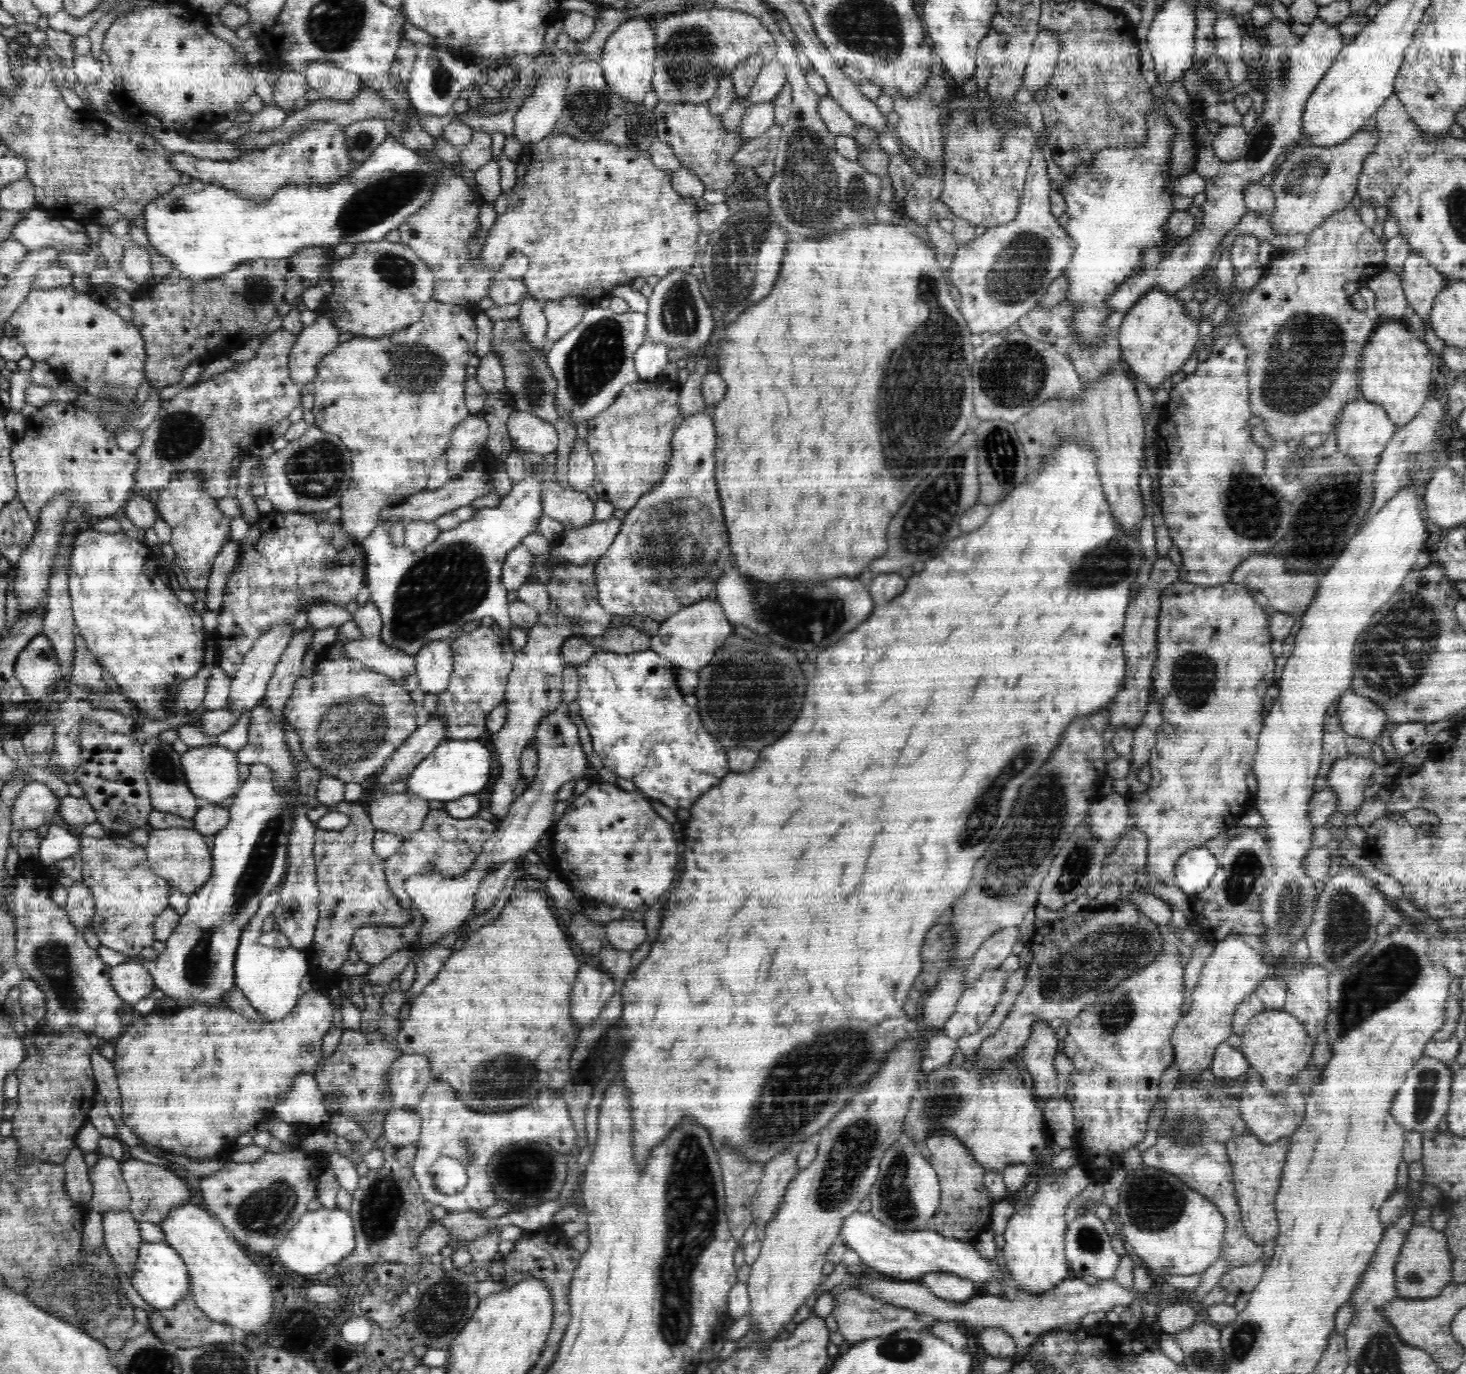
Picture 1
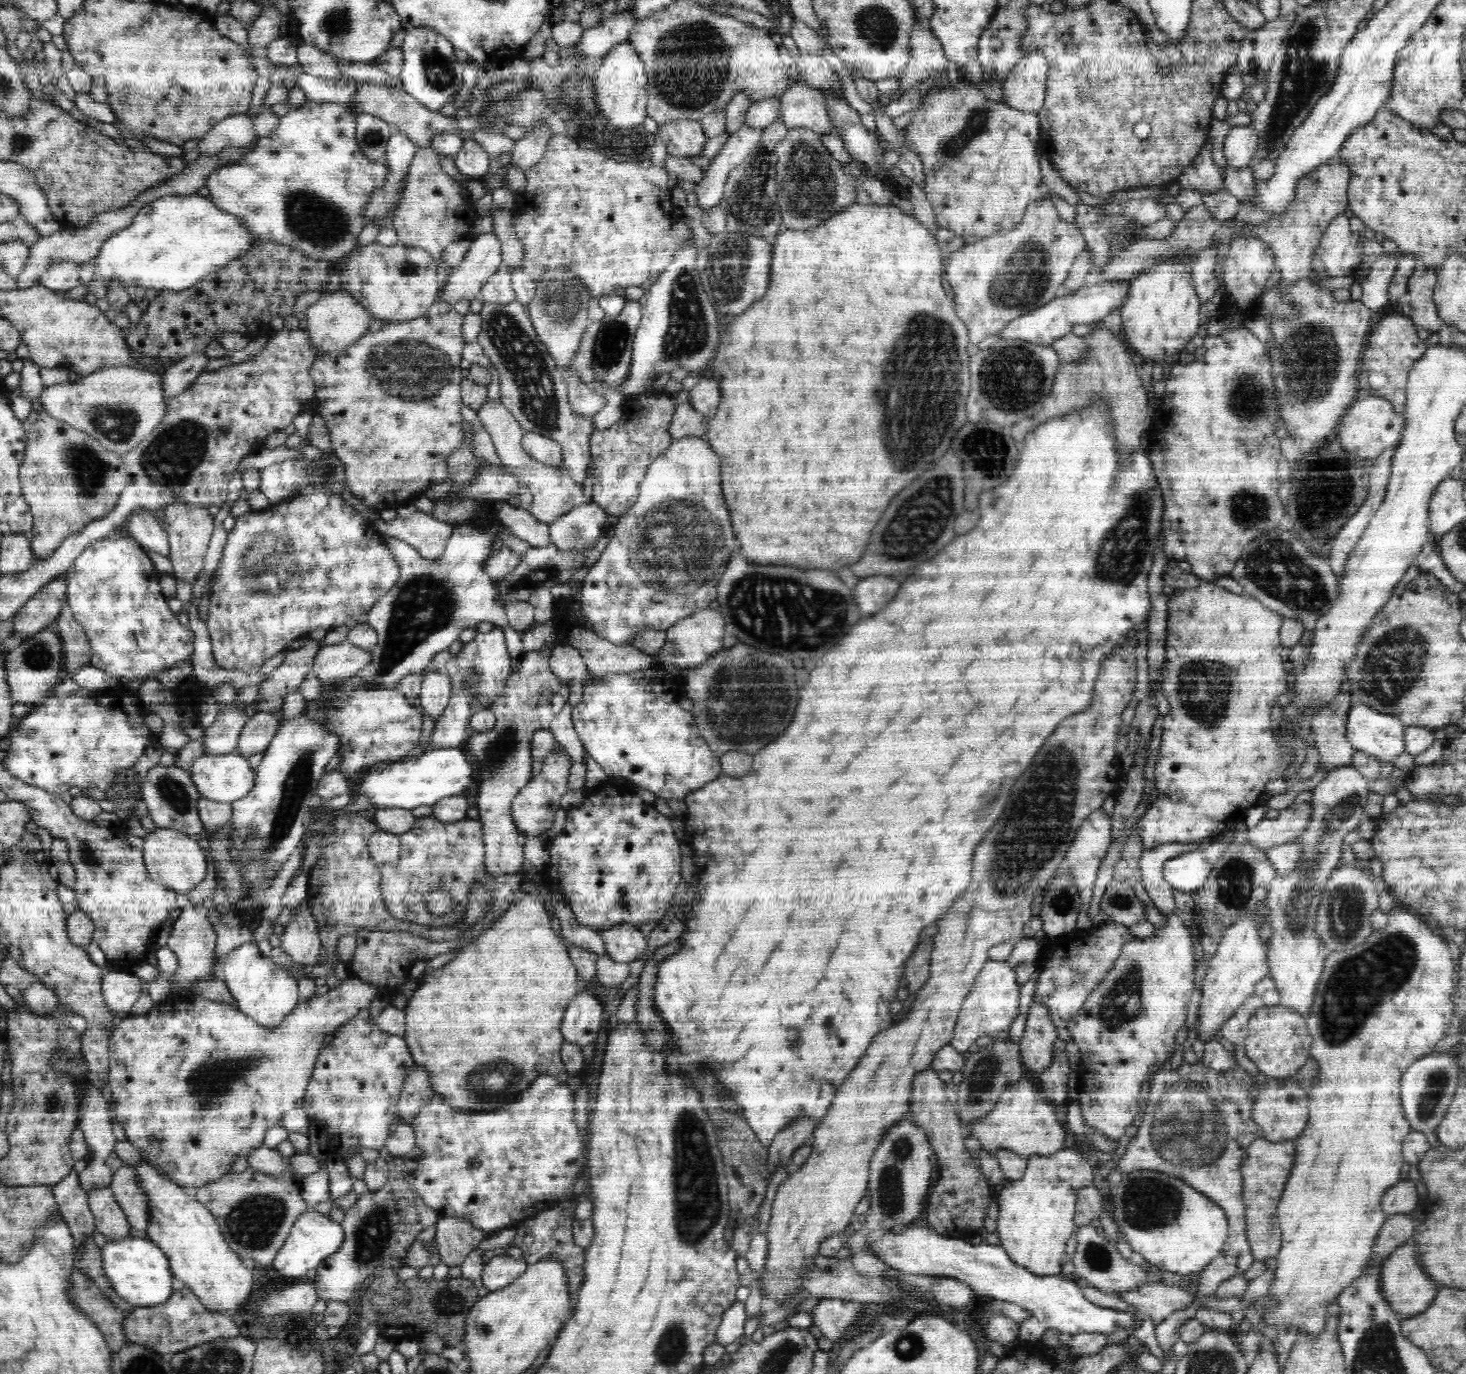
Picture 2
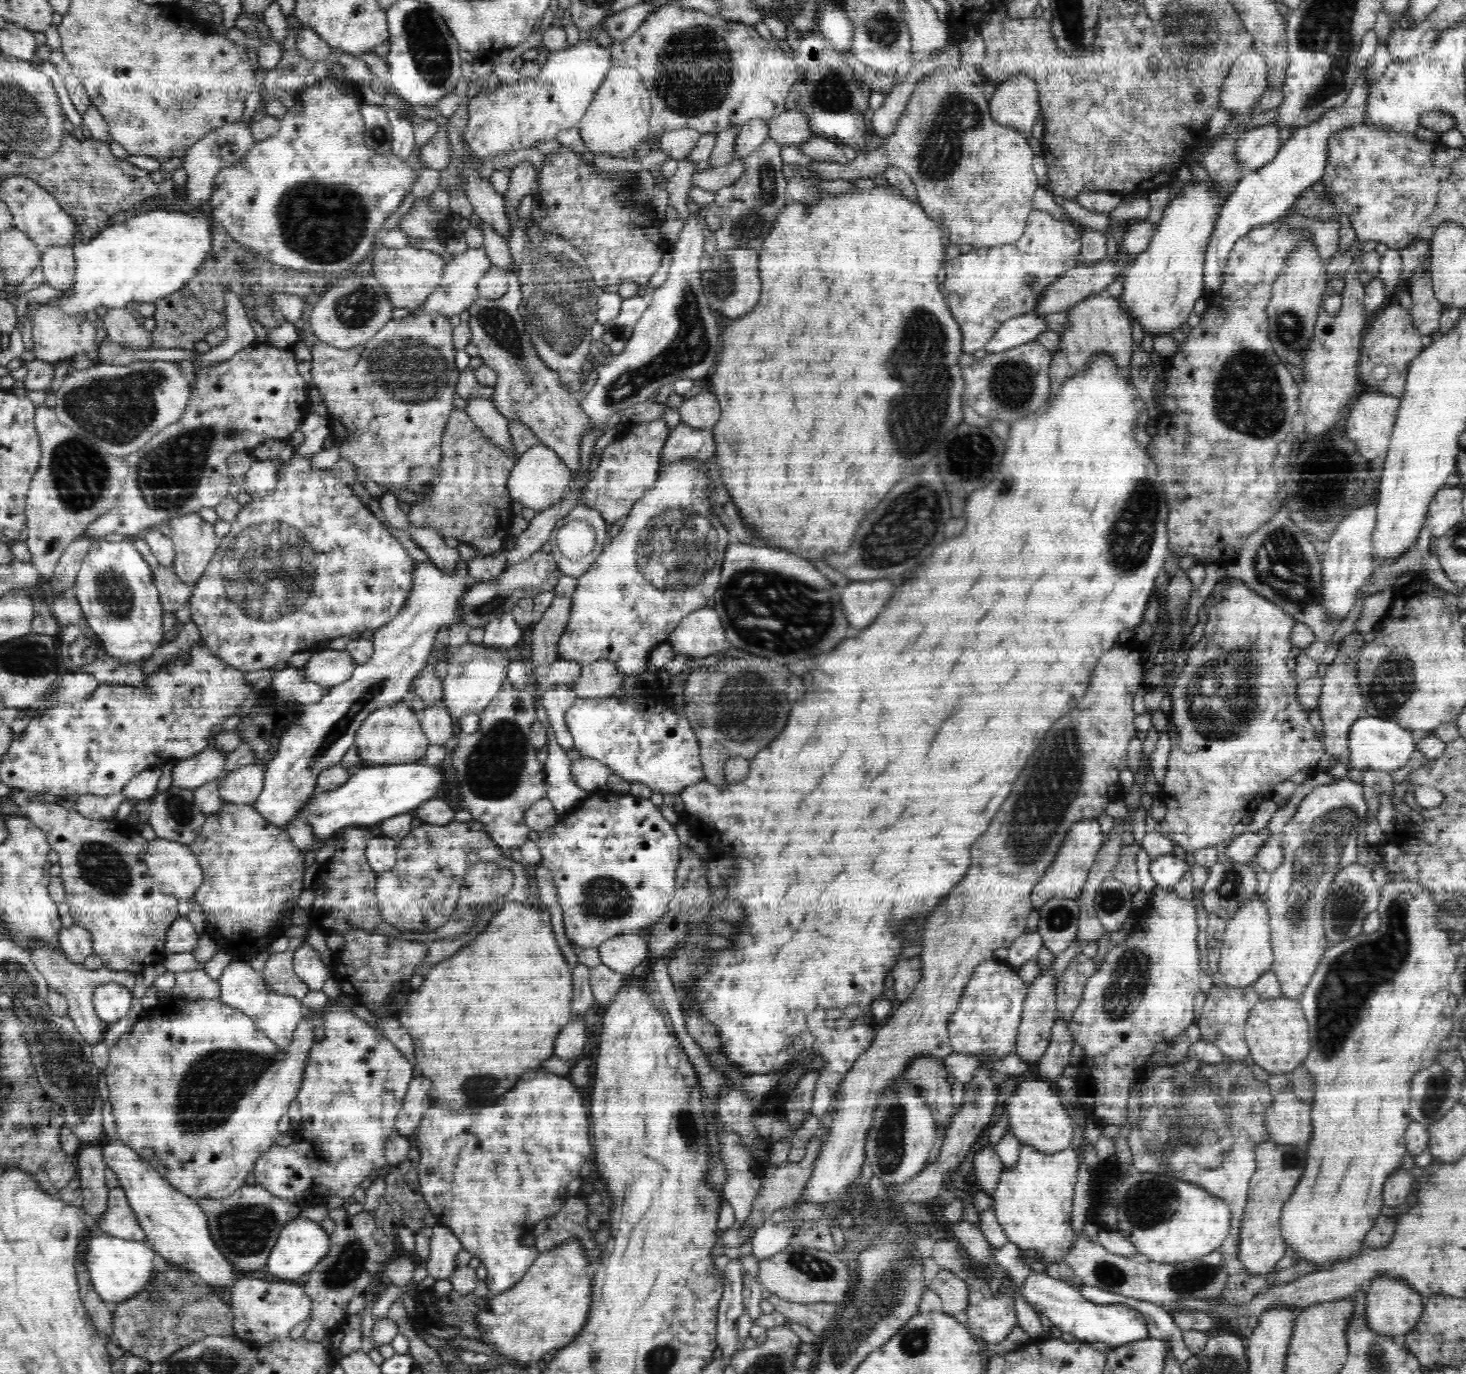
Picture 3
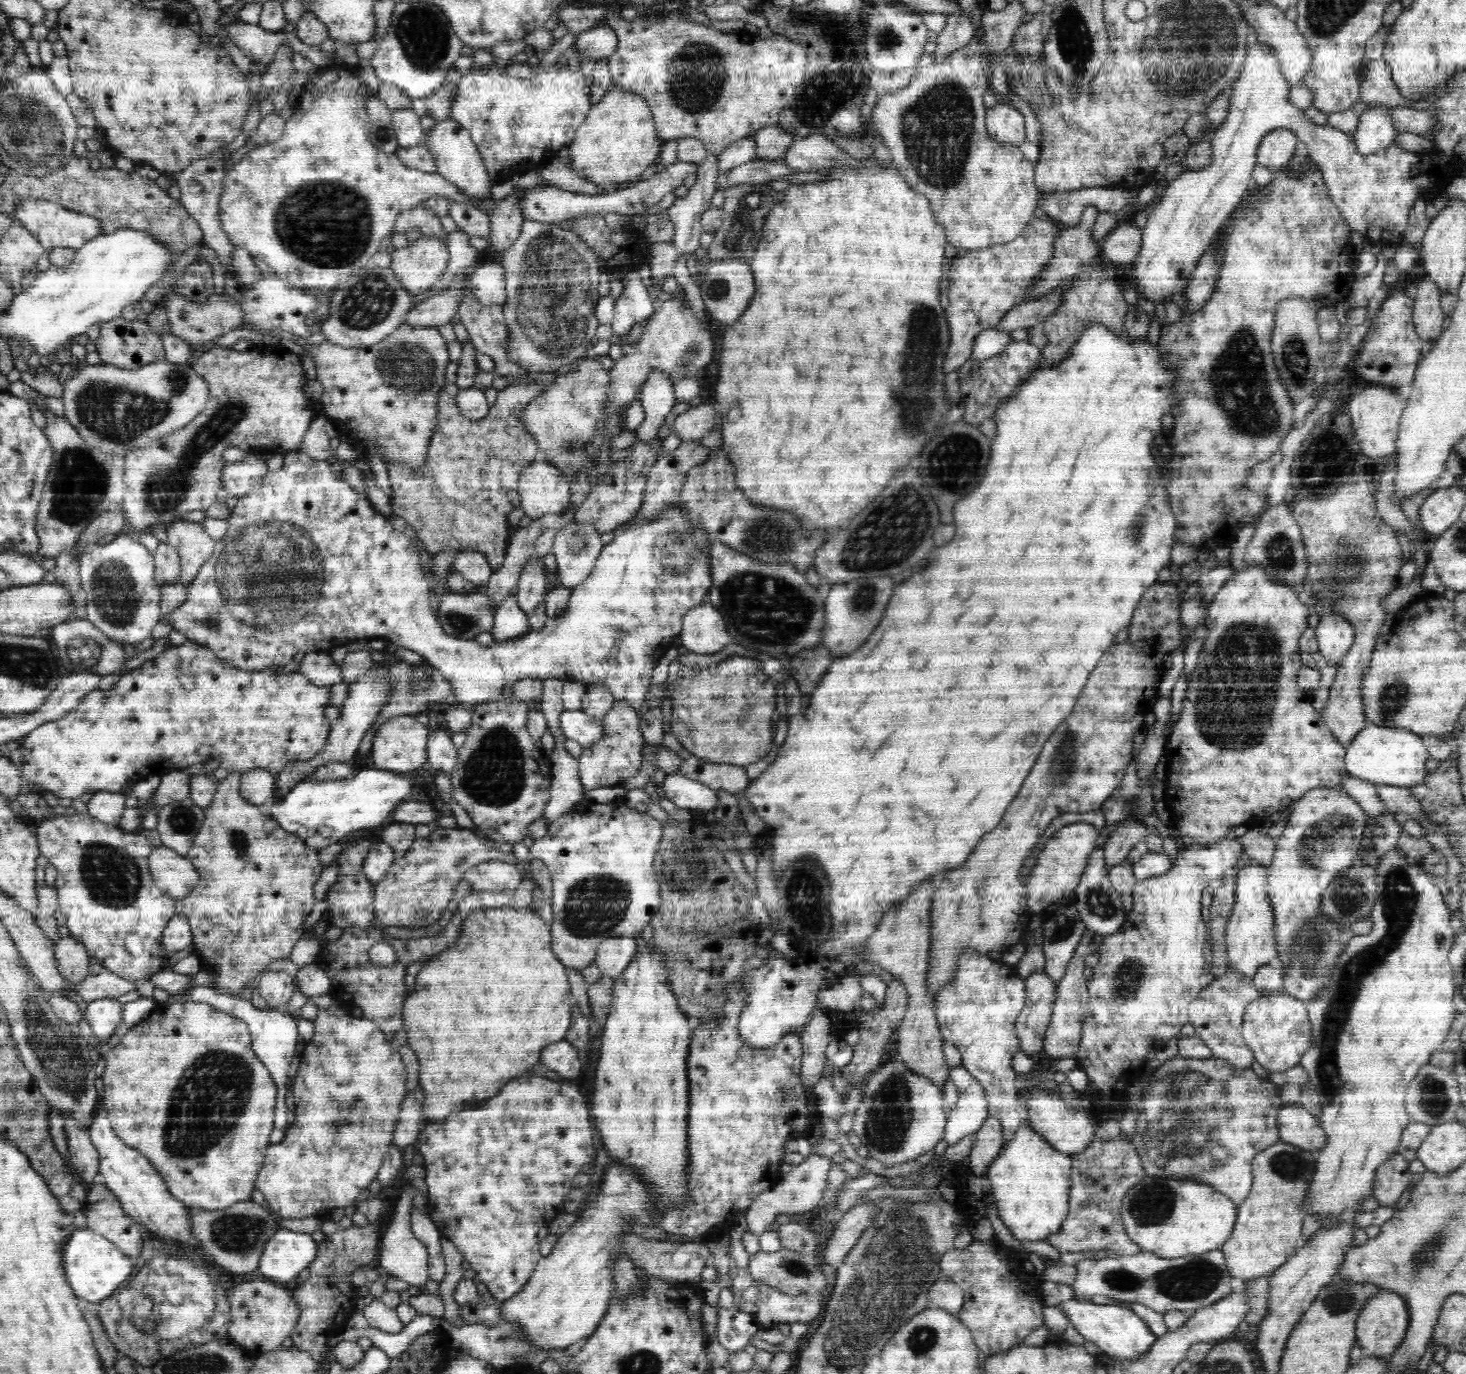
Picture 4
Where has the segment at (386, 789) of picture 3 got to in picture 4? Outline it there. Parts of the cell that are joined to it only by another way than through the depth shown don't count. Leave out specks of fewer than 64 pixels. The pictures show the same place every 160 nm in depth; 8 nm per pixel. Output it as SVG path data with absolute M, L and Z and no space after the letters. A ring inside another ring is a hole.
M358 770L344 780L308 781L298 783L283 799L268 802L271 817L286 832L295 834L308 847L319 851L341 842L348 832L372 829L384 822L412 790L408 774L394 774L390 770Z

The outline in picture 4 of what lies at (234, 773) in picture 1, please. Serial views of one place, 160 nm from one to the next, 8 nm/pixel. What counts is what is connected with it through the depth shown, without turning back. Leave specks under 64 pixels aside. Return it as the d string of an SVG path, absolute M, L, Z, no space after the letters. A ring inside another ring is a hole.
M266 769L246 770L239 786L240 796L250 804L264 807L273 797L275 778Z

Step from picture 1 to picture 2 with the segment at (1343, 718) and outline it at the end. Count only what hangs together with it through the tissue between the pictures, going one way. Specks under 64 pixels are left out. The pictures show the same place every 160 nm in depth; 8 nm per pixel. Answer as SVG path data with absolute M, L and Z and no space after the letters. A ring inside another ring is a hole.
M1353 704L1348 715L1346 736L1355 750L1377 758L1383 764L1393 762L1402 752L1406 752L1406 743L1404 743L1406 727L1398 718L1378 712L1366 704Z

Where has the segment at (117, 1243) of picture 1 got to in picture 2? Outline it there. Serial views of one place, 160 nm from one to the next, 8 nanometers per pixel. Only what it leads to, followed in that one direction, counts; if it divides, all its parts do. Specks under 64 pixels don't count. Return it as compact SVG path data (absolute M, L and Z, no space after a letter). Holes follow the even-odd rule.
M109 1186L88 1191L87 1201L96 1228L106 1239L115 1241L138 1235L132 1230L126 1214L120 1209Z

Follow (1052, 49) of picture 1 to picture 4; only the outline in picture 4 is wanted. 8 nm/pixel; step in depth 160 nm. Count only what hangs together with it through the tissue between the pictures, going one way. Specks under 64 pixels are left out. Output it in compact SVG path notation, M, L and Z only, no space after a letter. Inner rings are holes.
M999 98L996 106L987 109L985 122L988 134L1002 145L1021 146L1027 141L1024 116L1004 98Z

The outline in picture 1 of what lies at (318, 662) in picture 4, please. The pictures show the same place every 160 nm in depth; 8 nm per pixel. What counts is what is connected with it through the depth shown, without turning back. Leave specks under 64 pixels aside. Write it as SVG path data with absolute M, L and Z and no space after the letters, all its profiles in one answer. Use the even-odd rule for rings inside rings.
M380 635L348 641L344 653L344 657L363 663L374 673L389 676L410 693L418 686L415 658L384 646Z

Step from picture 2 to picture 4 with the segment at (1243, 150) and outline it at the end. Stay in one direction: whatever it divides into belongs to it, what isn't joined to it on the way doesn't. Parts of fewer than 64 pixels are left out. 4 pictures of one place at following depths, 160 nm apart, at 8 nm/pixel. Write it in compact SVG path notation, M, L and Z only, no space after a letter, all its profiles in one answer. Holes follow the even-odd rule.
M1277 128L1270 132L1256 152L1256 164L1272 171L1284 169L1294 157L1299 140L1288 128Z

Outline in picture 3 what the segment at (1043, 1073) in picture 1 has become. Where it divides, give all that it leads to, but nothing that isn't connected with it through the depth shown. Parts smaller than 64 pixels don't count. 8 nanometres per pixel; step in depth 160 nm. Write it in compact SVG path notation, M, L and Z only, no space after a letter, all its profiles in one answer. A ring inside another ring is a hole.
M1074 939L1068 948L1056 956L1052 964L1029 984L1028 994L1024 1001L1022 1020L1017 1028L1016 1054L1026 1063L1034 1063L1044 1052L1047 1051L1048 1045L1051 1043L1051 1030L1057 1018L1056 1008L1056 982L1060 980L1076 954L1081 953L1081 944Z

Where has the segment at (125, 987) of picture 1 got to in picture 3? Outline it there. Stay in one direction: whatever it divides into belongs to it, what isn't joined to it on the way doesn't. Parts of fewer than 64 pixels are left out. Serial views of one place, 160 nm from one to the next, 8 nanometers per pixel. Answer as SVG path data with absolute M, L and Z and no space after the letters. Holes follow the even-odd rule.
M115 982L98 986L93 994L96 1014L108 1025L121 1021L130 1010L132 995L132 990Z

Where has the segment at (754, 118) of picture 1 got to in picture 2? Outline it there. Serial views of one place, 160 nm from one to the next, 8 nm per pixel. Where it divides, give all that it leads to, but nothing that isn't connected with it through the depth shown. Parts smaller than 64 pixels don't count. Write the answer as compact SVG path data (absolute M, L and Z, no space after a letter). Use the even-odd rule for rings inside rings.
M744 124L739 132L730 136L718 152L704 179L693 190L697 194L697 202L702 210L720 204L730 172L739 166L762 140L762 128L752 128Z

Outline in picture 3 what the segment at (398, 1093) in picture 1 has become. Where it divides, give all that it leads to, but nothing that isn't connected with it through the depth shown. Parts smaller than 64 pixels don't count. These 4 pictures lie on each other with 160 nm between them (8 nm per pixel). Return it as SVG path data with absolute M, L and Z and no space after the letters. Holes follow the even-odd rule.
M416 1077L410 1082L403 1106L397 1114L395 1130L404 1137L413 1138L419 1128L424 1114L432 1106L433 1101L429 1098L432 1082L428 1078Z

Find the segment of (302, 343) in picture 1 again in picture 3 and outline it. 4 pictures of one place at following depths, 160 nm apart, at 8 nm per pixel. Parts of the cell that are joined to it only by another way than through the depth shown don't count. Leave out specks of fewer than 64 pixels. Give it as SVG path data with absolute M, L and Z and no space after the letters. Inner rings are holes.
M356 272L332 282L330 290L322 293L322 298L314 304L307 329L320 341L346 350L370 340L392 320L394 309L392 303L388 302L388 295L384 294L384 287L374 275Z

